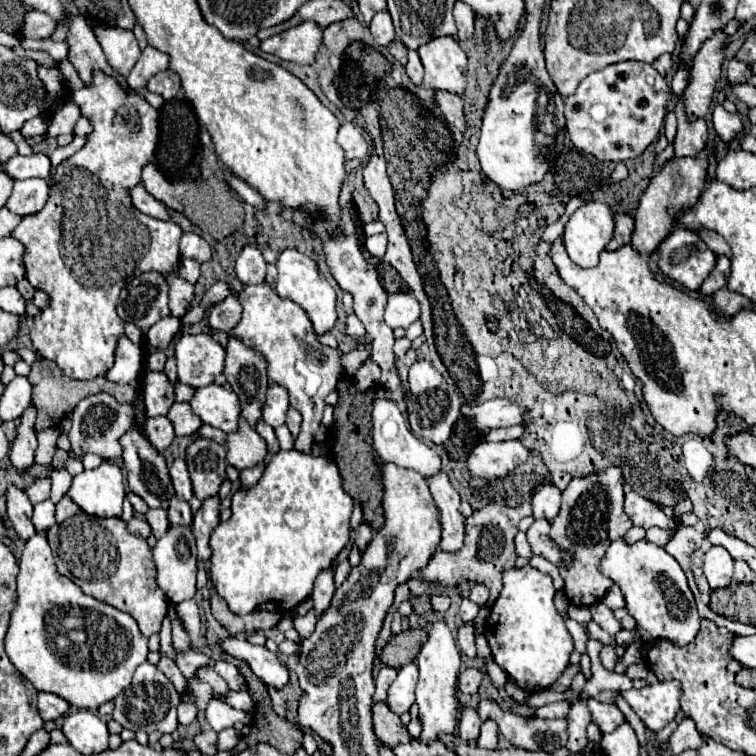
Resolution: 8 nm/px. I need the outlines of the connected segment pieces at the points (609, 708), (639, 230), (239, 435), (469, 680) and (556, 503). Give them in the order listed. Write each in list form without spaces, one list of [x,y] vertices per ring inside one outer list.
[[[587,699],[589,711],[593,715],[593,721],[599,725],[601,733],[611,733],[615,731],[621,723],[625,723],[625,715],[619,711],[617,705],[607,705],[599,703],[595,699]]]
[[[709,145],[703,147],[695,157],[673,157],[665,161],[665,165],[649,179],[647,189],[639,197],[639,205],[635,209],[635,231],[631,237],[633,249],[637,249],[639,255],[651,255],[659,243],[669,235],[669,229],[673,227],[673,221],[669,221],[669,205],[673,205],[673,213],[679,213],[681,209],[687,209],[697,201],[701,195],[701,189],[705,189],[705,179],[707,179],[707,157],[709,157]]]
[[[245,419],[239,421],[239,429],[235,433],[227,435],[225,449],[227,449],[225,461],[239,471],[253,467],[255,463],[257,465],[263,463],[263,459],[269,453],[265,439],[261,435],[257,435],[255,429],[249,427]]]
[[[469,667],[469,669],[465,669],[465,671],[461,673],[461,677],[459,677],[459,691],[473,695],[473,693],[479,691],[481,681],[483,681],[483,673],[481,673],[479,669]]]
[[[541,485],[535,491],[531,503],[533,503],[533,517],[535,519],[553,521],[559,513],[559,507],[561,507],[561,491],[555,485]]]

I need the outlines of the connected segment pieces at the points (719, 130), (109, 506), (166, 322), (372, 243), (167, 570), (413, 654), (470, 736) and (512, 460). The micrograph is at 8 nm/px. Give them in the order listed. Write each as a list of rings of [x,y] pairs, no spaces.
[[[715,111],[713,113],[713,127],[717,137],[723,143],[733,143],[741,131],[743,131],[743,117],[739,113],[725,113],[725,111]]]
[[[103,459],[99,467],[75,475],[67,495],[93,517],[121,517],[125,499],[123,471],[117,463]]]
[[[163,317],[161,321],[157,321],[149,331],[147,331],[147,343],[155,349],[165,351],[169,347],[169,343],[173,341],[173,337],[179,331],[179,319],[177,317]]]
[[[379,233],[379,235],[373,235],[373,237],[367,237],[365,239],[365,247],[367,251],[373,255],[373,257],[383,257],[385,255],[385,249],[387,249],[387,235],[385,233]]]
[[[171,525],[167,533],[157,541],[153,549],[153,559],[157,563],[157,585],[167,593],[173,603],[191,599],[195,595],[195,573],[197,573],[197,547],[195,537],[189,527]]]
[[[409,629],[401,635],[395,635],[381,653],[381,661],[393,669],[401,669],[417,659],[421,645],[427,641],[427,631]]]
[[[463,707],[461,721],[459,721],[459,737],[463,741],[477,741],[479,727],[481,727],[479,715],[475,711],[471,711],[469,707]]]
[[[521,441],[479,443],[467,457],[467,469],[471,477],[501,479],[507,477],[517,465],[525,463],[529,451]]]

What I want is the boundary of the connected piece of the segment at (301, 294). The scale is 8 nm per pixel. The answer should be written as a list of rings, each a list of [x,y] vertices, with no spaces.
[[[285,249],[279,259],[277,259],[277,271],[279,271],[279,277],[277,277],[277,293],[281,297],[287,297],[291,301],[295,301],[297,305],[301,305],[311,323],[313,323],[313,329],[317,335],[323,335],[327,331],[333,329],[335,321],[337,321],[337,311],[335,311],[335,291],[333,287],[327,283],[327,279],[321,275],[317,263],[307,257],[305,253],[299,253],[297,249]]]

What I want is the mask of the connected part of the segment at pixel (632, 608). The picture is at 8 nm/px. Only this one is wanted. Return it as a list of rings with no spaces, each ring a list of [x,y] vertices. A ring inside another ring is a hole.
[[[619,537],[607,547],[607,553],[599,561],[599,571],[619,585],[625,597],[625,609],[637,621],[635,629],[643,641],[667,639],[683,647],[699,633],[699,615],[685,573],[663,547],[647,539],[627,543]]]

